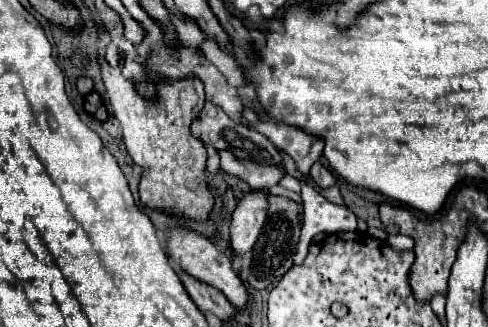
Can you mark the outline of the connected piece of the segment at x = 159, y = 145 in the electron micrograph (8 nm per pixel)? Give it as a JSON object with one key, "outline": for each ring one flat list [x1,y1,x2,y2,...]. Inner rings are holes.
{"outline":[[97,31,97,61,101,67,101,77,107,89,107,99,113,107,115,117,123,125,123,143,131,159,143,167,143,177,139,183,139,195,143,205,159,207,173,215,185,215,191,219,207,219,213,209,213,195,207,189,205,171,205,145,199,137,191,133,193,119,199,117,205,93,199,77,191,75,187,79,163,79,157,87,157,99,149,101,137,93,135,83,121,75,121,69,113,69,105,61,105,47,109,43,109,33]]}

